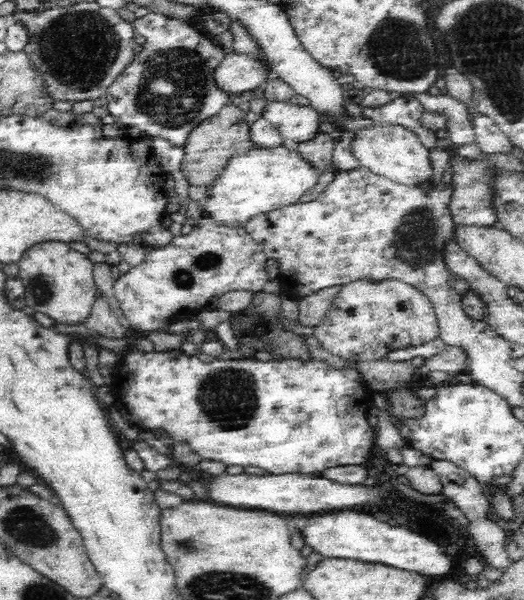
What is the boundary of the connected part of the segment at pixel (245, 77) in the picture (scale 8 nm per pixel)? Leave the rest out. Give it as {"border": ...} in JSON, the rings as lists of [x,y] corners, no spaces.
{"border":[[[226,51],[224,60],[215,69],[214,81],[221,92],[233,98],[255,88],[262,83],[269,72],[261,65],[261,61],[255,61],[247,54],[234,54]]]}

